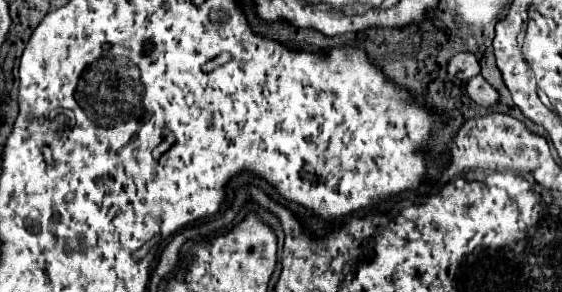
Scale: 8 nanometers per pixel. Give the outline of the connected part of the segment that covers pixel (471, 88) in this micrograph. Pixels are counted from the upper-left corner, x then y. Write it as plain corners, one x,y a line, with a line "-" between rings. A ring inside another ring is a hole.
475,76
475,78
471,78
469,82
467,82
467,96
471,98
471,100
475,100
479,106
493,106
493,104
497,104
497,100
499,100
499,94
497,94
497,90
491,86
491,84
487,84
487,80
483,78
483,76

